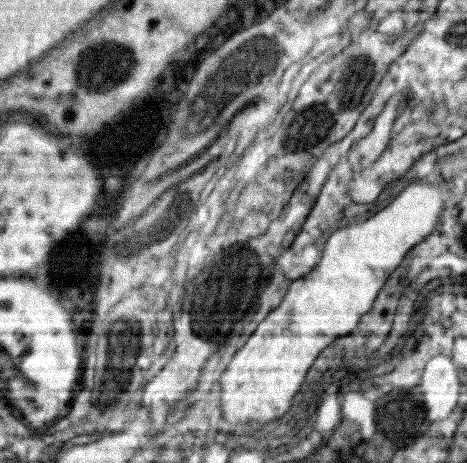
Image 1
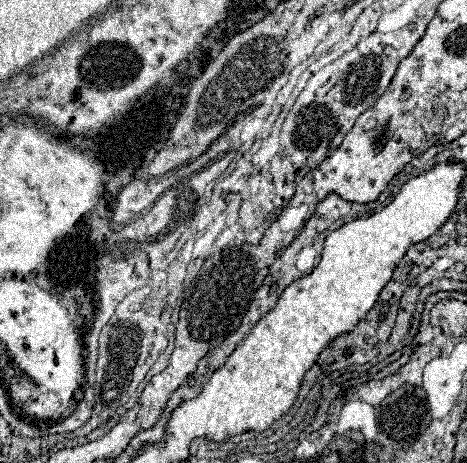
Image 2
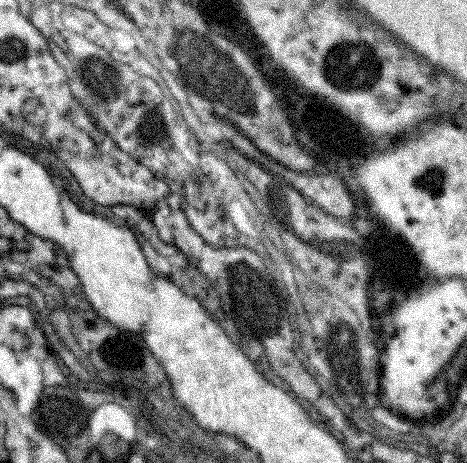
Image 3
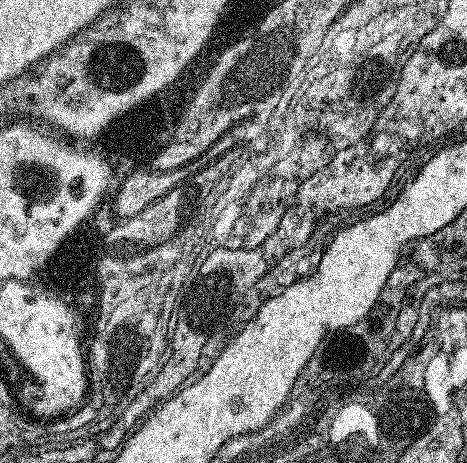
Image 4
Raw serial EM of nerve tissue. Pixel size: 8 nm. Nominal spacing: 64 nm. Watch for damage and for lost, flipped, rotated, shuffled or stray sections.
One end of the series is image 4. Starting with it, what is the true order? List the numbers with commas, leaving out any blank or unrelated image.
4, 3, 2, 1

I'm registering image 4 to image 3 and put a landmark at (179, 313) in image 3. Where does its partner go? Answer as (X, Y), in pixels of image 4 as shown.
(287, 313)

